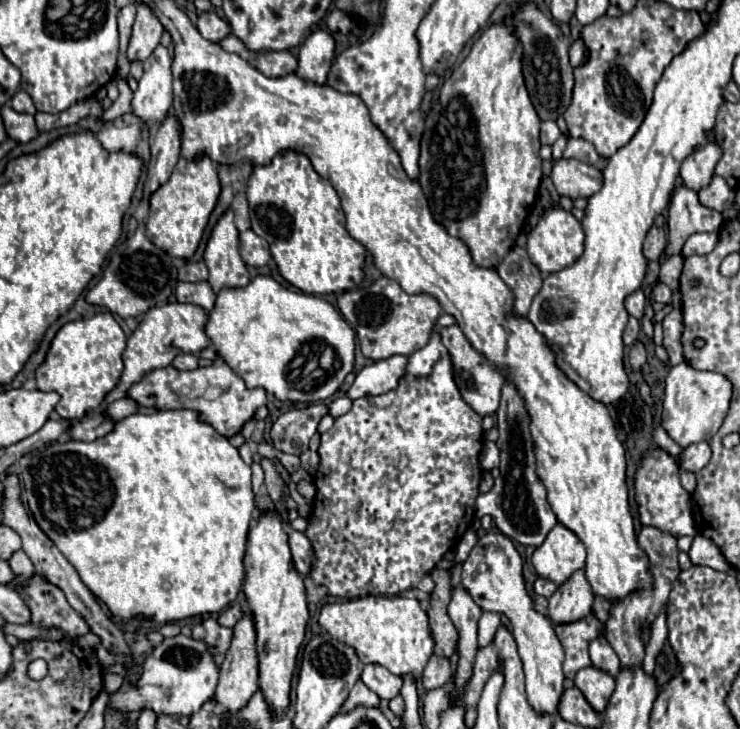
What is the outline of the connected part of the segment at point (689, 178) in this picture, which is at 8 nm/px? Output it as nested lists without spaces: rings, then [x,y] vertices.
[[[716,131],[708,133],[706,145],[698,147],[692,155],[688,155],[680,167],[680,177],[682,181],[694,189],[700,191],[704,185],[708,185],[708,181],[714,175],[714,167],[718,163],[718,159],[722,157],[722,147],[718,143]]]

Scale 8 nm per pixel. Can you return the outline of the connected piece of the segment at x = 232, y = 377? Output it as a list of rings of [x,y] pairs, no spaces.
[[[216,361],[210,367],[198,367],[194,371],[178,371],[174,367],[164,367],[148,373],[144,381],[136,383],[128,397],[132,397],[140,407],[156,409],[192,409],[198,413],[202,423],[212,425],[220,435],[232,437],[240,433],[242,425],[254,417],[254,411],[266,405],[264,389],[248,389],[244,379],[230,369],[224,361]]]

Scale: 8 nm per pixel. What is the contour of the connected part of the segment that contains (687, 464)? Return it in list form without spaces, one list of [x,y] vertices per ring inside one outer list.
[[[702,441],[702,443],[696,443],[696,445],[690,445],[688,449],[682,451],[682,465],[684,469],[688,471],[700,471],[702,467],[708,465],[712,457],[712,449],[710,449],[710,443]]]

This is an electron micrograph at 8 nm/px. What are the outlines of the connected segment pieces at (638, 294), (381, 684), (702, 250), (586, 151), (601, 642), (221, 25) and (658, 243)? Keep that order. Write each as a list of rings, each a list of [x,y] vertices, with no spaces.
[[[638,289],[638,291],[630,293],[630,295],[626,297],[624,305],[626,305],[626,311],[628,311],[632,317],[642,319],[642,317],[644,317],[644,305],[646,305],[646,295],[644,295],[644,291]]]
[[[364,665],[360,679],[366,683],[368,689],[372,689],[378,697],[386,701],[396,697],[402,687],[402,679],[394,673],[388,673],[388,669],[384,669],[382,665]]]
[[[694,233],[682,249],[684,257],[690,255],[708,255],[718,245],[718,233]]]
[[[572,137],[568,139],[568,145],[566,145],[562,157],[564,159],[576,157],[580,161],[588,161],[590,165],[596,165],[596,161],[600,159],[596,149],[594,149],[594,145],[590,141],[586,141],[586,139],[572,139]]]
[[[598,635],[594,641],[590,641],[588,645],[588,651],[590,651],[590,659],[592,659],[592,665],[596,665],[598,669],[604,669],[608,673],[612,673],[614,677],[620,673],[620,661],[614,653],[614,649],[610,647],[606,635]]]
[[[212,11],[200,13],[200,17],[198,17],[198,31],[200,31],[200,35],[204,39],[208,39],[212,43],[220,43],[222,39],[226,39],[232,33],[230,25],[222,17],[212,13]]]
[[[654,225],[648,231],[646,241],[644,241],[644,257],[648,261],[658,261],[658,257],[662,255],[664,249],[666,249],[666,233],[664,233],[664,229]]]

